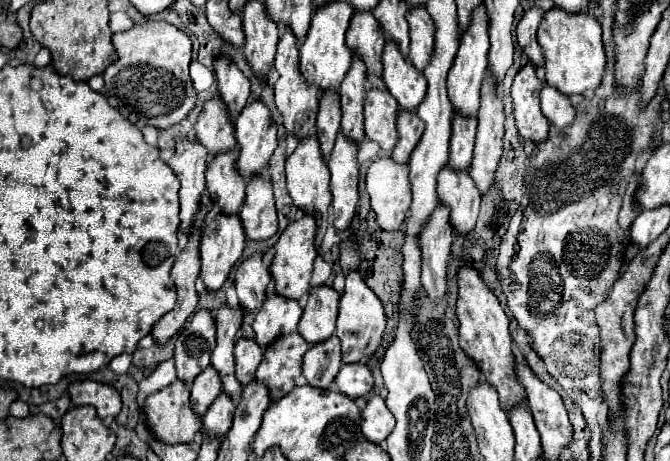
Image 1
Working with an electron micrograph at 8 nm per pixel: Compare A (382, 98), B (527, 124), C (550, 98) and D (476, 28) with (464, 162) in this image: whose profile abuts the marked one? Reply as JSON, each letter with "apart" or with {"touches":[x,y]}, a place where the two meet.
{"A":"apart","B":"apart","C":"apart","D":{"touches":[464,116]}}

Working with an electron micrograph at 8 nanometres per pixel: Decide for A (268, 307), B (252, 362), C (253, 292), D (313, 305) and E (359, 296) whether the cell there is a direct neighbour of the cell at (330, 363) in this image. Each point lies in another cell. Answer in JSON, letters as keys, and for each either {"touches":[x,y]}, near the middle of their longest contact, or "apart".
{"A":"apart","B":"apart","C":"apart","D":{"touches":[323,341]},"E":{"touches":[340,348]}}

